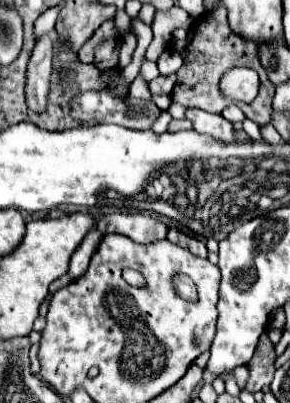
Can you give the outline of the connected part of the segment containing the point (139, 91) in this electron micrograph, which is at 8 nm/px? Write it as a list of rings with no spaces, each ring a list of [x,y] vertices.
[[[137,77],[133,83],[131,83],[131,89],[129,89],[129,95],[133,97],[133,99],[151,99],[151,93],[149,93],[149,87],[147,87],[147,83],[141,79],[141,77]]]

